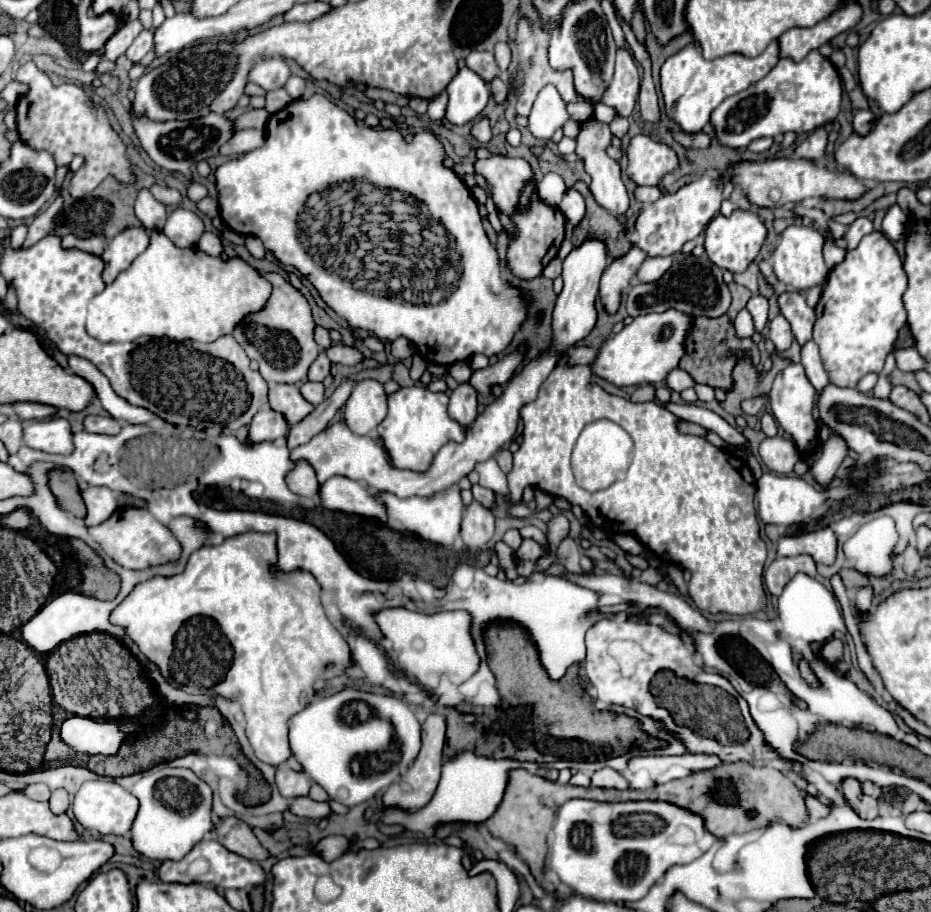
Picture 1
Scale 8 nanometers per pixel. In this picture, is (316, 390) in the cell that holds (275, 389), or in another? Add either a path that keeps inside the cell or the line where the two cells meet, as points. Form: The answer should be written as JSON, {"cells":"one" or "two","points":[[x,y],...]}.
{"cells":"two","points":[[299,384],[300,394],[302,394],[302,396],[315,407]]}

